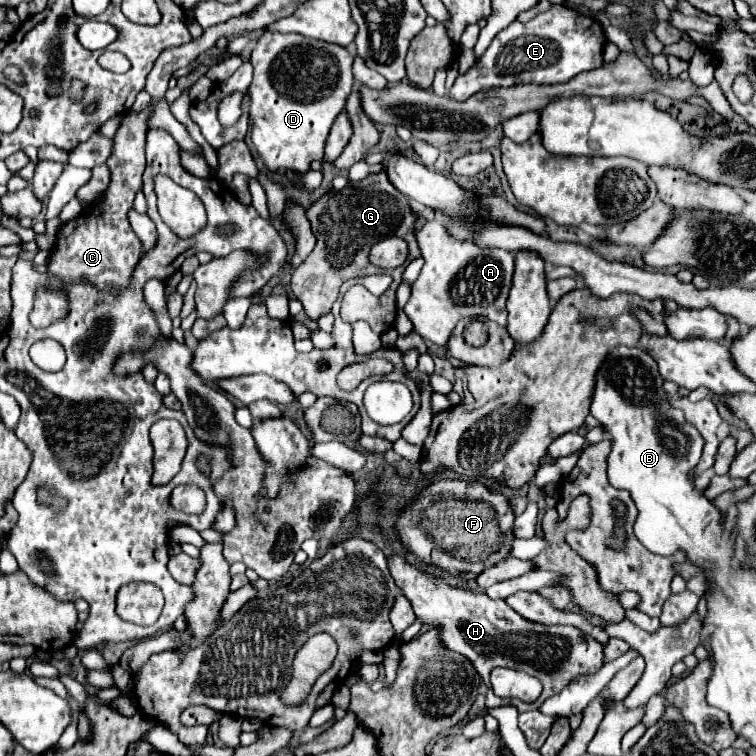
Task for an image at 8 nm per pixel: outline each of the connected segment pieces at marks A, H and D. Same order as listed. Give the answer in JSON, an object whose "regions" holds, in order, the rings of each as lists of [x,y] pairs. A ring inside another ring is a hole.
{"regions":[[[[441,218],[425,222],[423,228],[417,230],[417,240],[425,266],[413,282],[411,298],[403,308],[417,334],[437,346],[447,346],[453,328],[463,318],[485,316],[499,326],[507,326],[505,302],[511,290],[515,254],[497,248],[479,248],[469,240],[457,240],[447,234]]],[[[401,556],[389,558],[389,570],[397,580],[397,586],[413,604],[417,620],[437,628],[441,644],[465,656],[479,672],[483,682],[489,686],[487,708],[501,706],[501,698],[493,694],[489,684],[489,674],[497,666],[529,672],[531,676],[537,676],[543,684],[539,704],[519,702],[521,706],[525,706],[519,708],[519,712],[537,710],[549,696],[561,692],[577,676],[593,674],[603,666],[603,644],[599,644],[591,636],[583,636],[573,626],[545,626],[525,620],[513,608],[509,608],[505,600],[491,600],[485,592],[471,590],[467,586],[451,586],[445,580],[425,574],[423,570],[407,564]]],[[[263,32],[253,54],[253,82],[249,86],[249,122],[253,130],[253,144],[263,158],[270,173],[276,172],[279,166],[287,166],[291,170],[307,172],[313,160],[323,158],[325,138],[335,122],[337,114],[345,110],[347,96],[353,92],[353,54],[347,48],[337,44],[325,44],[319,40],[311,40],[299,34],[279,34],[279,32]]]]}

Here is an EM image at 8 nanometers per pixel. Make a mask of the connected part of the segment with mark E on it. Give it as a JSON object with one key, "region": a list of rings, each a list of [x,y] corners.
{"region":[[[553,4],[547,12],[537,14],[531,22],[513,22],[503,28],[479,58],[479,62],[463,76],[457,76],[453,88],[447,92],[451,100],[467,100],[475,92],[493,86],[513,84],[561,84],[569,82],[581,72],[595,70],[603,64],[605,32],[595,18],[585,18],[581,12],[561,4]]]}

